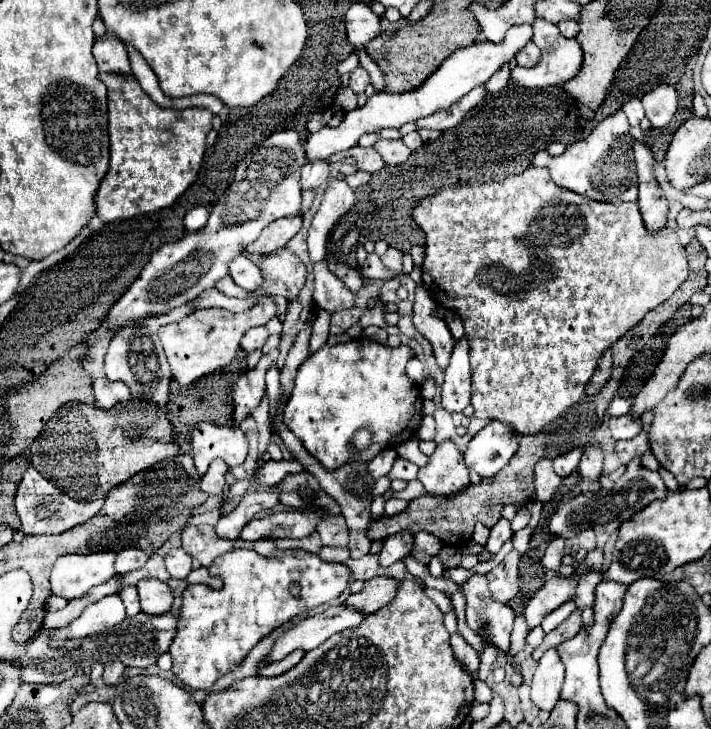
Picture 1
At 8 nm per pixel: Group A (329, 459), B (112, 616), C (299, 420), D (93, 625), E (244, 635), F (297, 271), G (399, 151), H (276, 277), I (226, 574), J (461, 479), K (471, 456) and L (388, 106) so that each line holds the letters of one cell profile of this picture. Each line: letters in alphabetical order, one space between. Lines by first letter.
A C
B D
E I
F H
G
J
K
L

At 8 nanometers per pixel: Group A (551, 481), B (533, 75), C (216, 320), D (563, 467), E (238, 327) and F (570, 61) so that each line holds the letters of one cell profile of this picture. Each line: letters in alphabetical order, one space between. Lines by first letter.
A
B F
C E
D

